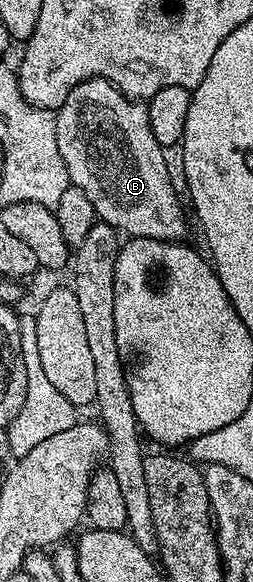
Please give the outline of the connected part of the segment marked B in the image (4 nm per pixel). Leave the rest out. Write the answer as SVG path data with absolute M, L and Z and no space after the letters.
M106 80L80 82L56 109L56 146L60 146L60 158L64 158L71 185L84 190L101 223L109 224L127 237L143 236L171 242L187 239L186 212L178 201L181 200L180 194L172 190L172 182L168 182L163 147L156 142L156 138L152 138L145 103L130 99Z

